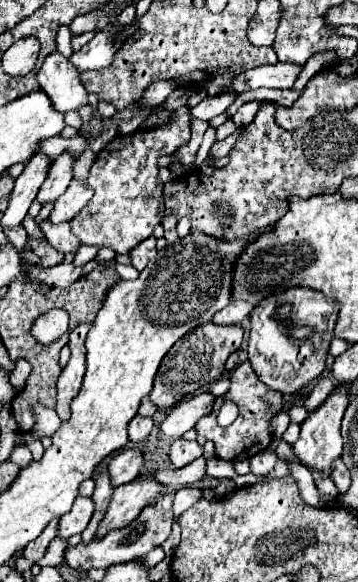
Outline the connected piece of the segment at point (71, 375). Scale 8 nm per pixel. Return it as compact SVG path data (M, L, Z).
M79 325L69 333L69 349L71 359L57 381L57 415L61 421L69 419L69 403L79 393L83 373L85 373L85 335L91 329L91 325Z

